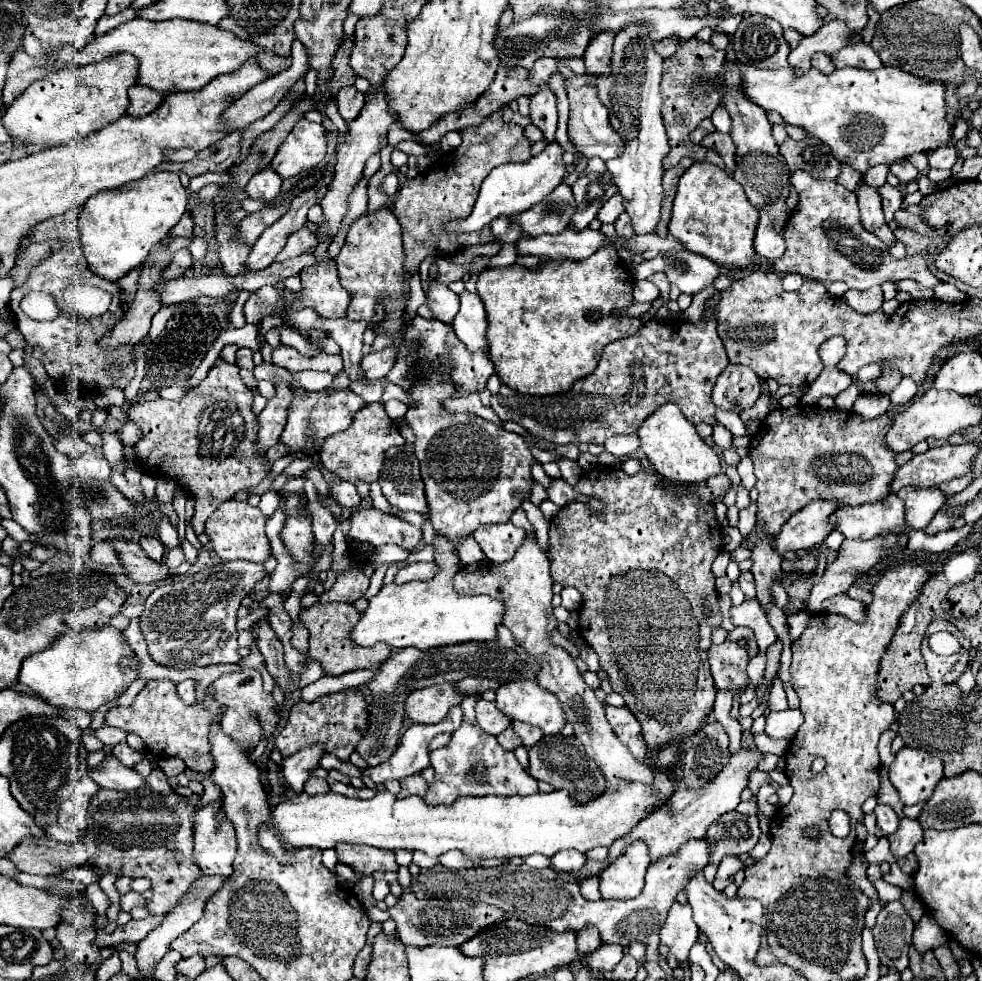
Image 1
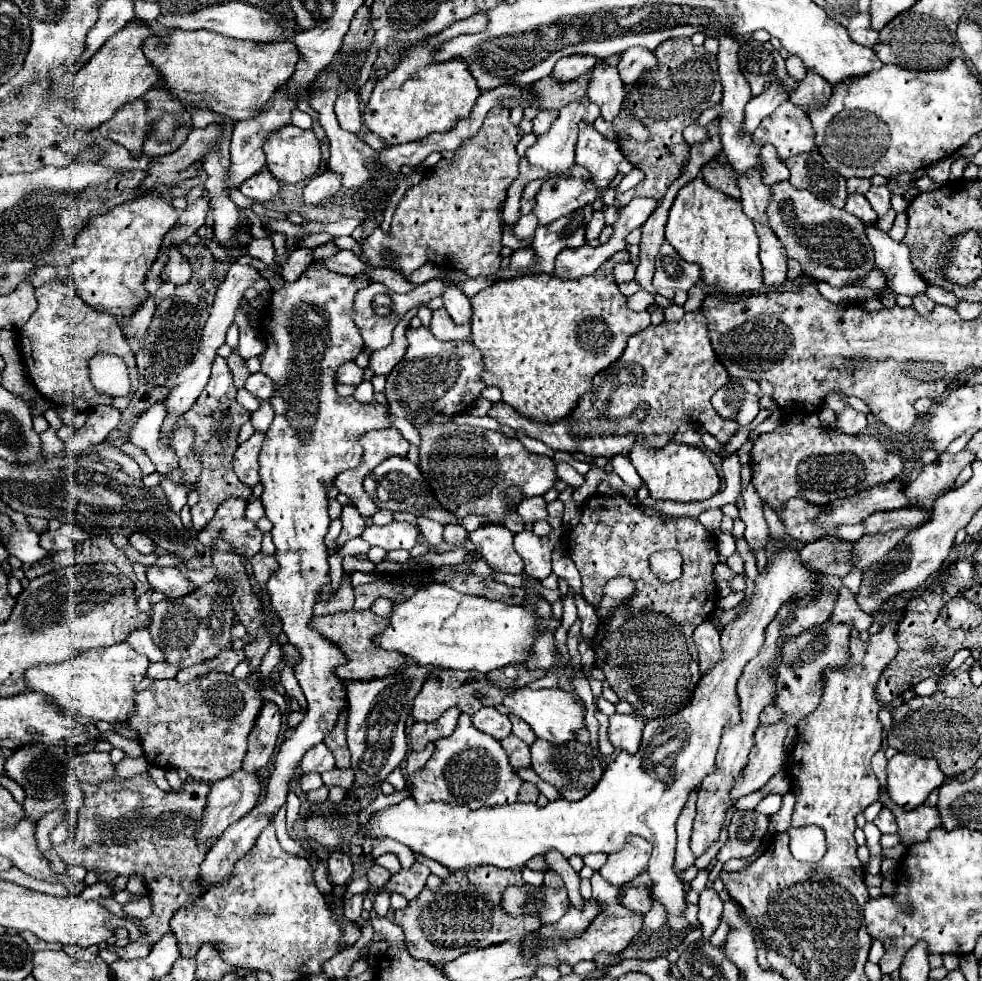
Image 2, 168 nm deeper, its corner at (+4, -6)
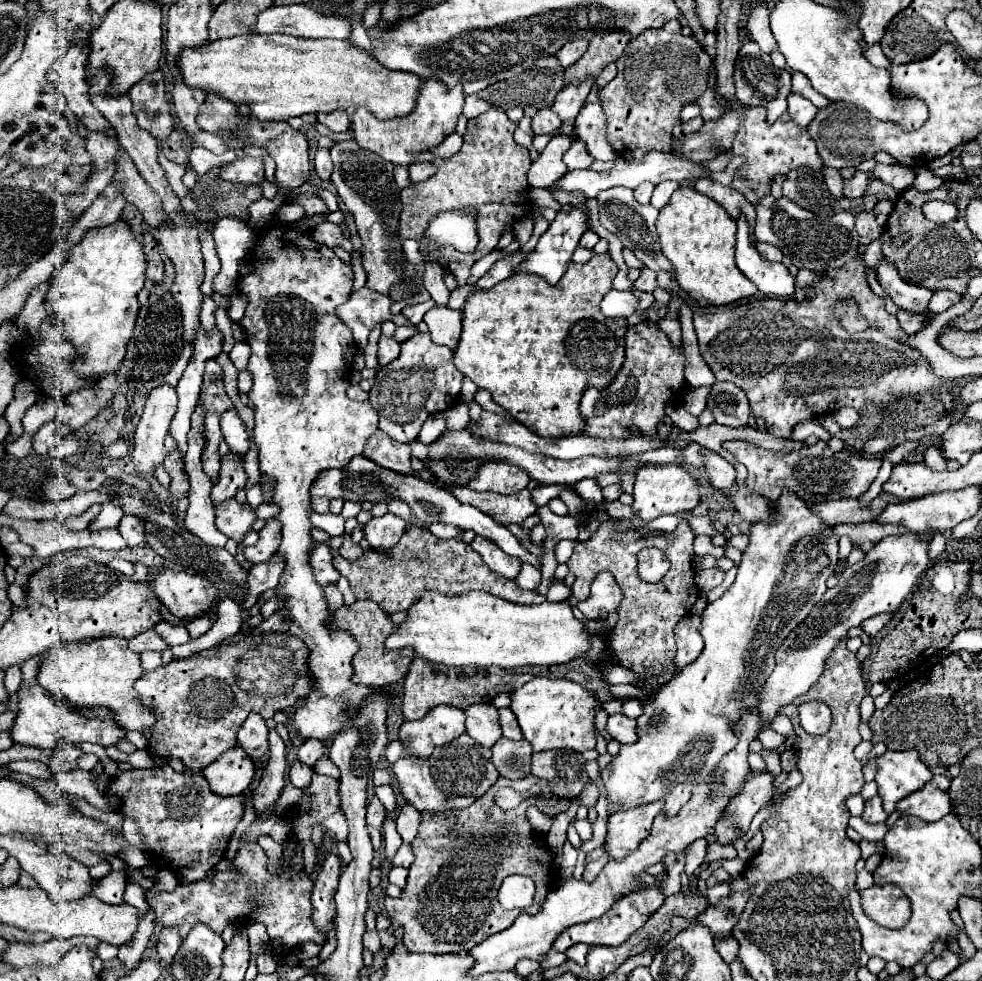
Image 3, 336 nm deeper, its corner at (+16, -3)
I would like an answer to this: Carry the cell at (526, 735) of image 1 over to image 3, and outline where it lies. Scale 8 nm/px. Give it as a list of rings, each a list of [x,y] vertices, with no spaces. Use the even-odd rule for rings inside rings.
[[[498,709],[500,713],[500,725],[502,725],[502,733],[508,739],[522,739],[522,731],[518,727],[516,715],[510,709]]]

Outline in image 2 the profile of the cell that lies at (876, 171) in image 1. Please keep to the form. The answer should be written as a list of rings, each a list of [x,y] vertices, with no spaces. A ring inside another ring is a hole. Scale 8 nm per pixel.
[[[850,178],[850,180],[846,180],[846,186],[848,186],[848,194],[864,194],[864,192],[868,192],[868,188],[872,184],[868,178]]]

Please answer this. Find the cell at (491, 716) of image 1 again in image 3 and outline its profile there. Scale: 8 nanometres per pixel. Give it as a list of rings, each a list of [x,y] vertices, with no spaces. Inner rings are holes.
[[[478,703],[464,711],[466,733],[482,747],[492,747],[500,737],[502,729],[498,723],[498,709],[490,703]]]

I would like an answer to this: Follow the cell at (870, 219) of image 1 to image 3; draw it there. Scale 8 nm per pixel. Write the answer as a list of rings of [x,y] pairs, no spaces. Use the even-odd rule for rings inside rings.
[[[880,259],[876,267],[876,277],[882,289],[892,297],[892,301],[912,313],[926,313],[928,301],[932,297],[932,291],[920,289],[920,285],[912,285],[904,281],[896,269],[896,265],[888,263],[886,259]]]

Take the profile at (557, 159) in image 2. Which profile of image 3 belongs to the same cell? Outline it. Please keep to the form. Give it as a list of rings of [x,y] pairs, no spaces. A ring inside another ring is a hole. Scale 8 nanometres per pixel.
[[[584,81],[580,85],[570,85],[566,89],[562,89],[556,99],[552,101],[550,109],[562,119],[562,121],[574,121],[574,117],[580,113],[588,93],[590,93],[590,87],[592,87],[594,81]]]

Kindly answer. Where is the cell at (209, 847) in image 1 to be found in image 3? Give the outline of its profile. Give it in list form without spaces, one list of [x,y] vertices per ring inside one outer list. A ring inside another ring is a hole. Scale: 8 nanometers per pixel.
[[[234,747],[228,753],[222,753],[202,773],[212,793],[220,797],[232,797],[242,795],[248,789],[254,777],[254,763],[248,755],[244,755],[240,747]]]

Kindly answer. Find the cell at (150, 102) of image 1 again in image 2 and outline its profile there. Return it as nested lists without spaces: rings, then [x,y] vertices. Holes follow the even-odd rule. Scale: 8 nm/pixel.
[[[136,100],[132,104],[126,104],[112,116],[112,120],[100,124],[100,134],[104,138],[114,140],[116,144],[122,144],[132,156],[140,156],[142,152],[142,138],[146,134],[146,104],[144,100]]]

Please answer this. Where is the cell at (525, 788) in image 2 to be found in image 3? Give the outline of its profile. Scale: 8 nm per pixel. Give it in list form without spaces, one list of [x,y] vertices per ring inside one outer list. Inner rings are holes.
[[[534,775],[520,781],[508,781],[500,777],[484,797],[478,797],[468,809],[444,811],[444,813],[422,813],[422,823],[416,839],[412,841],[414,863],[410,867],[408,883],[402,889],[400,899],[386,899],[386,915],[392,923],[404,929],[404,947],[412,953],[466,953],[486,937],[508,929],[520,909],[506,911],[498,901],[498,889],[508,875],[528,875],[536,883],[540,901],[524,909],[534,915],[546,893],[554,887],[554,855],[540,845],[538,837],[532,835],[532,827],[526,821],[526,809],[536,805],[540,811],[556,817],[566,811],[568,805],[558,801],[550,791],[550,785]],[[532,785],[540,785],[542,793],[528,797],[516,809],[502,811],[494,803],[494,795],[500,787],[514,787],[516,791],[528,791]]]

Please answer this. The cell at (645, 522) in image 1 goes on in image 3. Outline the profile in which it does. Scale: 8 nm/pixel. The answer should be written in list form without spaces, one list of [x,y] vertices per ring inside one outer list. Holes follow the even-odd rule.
[[[616,519],[604,521],[598,531],[586,539],[576,541],[574,553],[568,559],[568,571],[576,575],[576,581],[572,585],[572,595],[578,601],[584,601],[588,597],[590,583],[594,581],[598,571],[610,571],[616,577],[620,585],[624,599],[618,607],[618,623],[608,635],[608,647],[618,655],[618,665],[634,671],[634,675],[642,681],[644,691],[660,691],[664,683],[676,675],[676,637],[674,627],[678,621],[694,607],[698,599],[698,587],[694,581],[694,533],[688,525],[688,521],[682,521],[672,533],[658,533],[658,535],[640,535],[634,529],[628,529],[624,533],[614,529]],[[642,547],[658,547],[664,553],[668,553],[668,559],[672,563],[668,575],[658,583],[644,583],[640,581],[636,573],[636,555]]]

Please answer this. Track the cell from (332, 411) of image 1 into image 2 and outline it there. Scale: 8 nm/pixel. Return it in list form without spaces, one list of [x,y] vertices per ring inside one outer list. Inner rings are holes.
[[[314,262],[308,266],[308,270],[294,282],[294,284],[284,284],[284,288],[274,290],[270,296],[270,302],[260,310],[258,314],[258,330],[262,332],[266,340],[266,350],[260,356],[262,362],[262,372],[274,382],[276,392],[268,400],[274,410],[274,422],[270,424],[266,432],[266,440],[262,444],[260,452],[260,480],[264,484],[264,494],[262,494],[262,504],[266,508],[266,518],[274,524],[272,528],[272,540],[276,544],[276,560],[280,568],[270,576],[266,584],[266,592],[270,596],[270,604],[276,610],[276,614],[282,620],[282,630],[288,636],[290,644],[294,644],[302,656],[300,664],[294,668],[294,674],[304,690],[304,696],[308,700],[308,710],[304,714],[304,720],[298,724],[298,728],[280,744],[280,750],[274,758],[274,772],[268,778],[266,786],[266,798],[256,804],[246,816],[242,816],[238,822],[230,824],[226,832],[220,836],[220,840],[212,846],[212,850],[206,854],[202,862],[202,886],[204,890],[220,880],[228,880],[234,864],[252,848],[260,832],[266,828],[266,824],[272,822],[274,814],[280,810],[280,806],[286,802],[288,796],[288,784],[296,774],[296,766],[300,758],[308,752],[308,748],[316,746],[326,738],[326,734],[336,726],[338,716],[344,712],[348,700],[346,700],[346,686],[344,682],[336,676],[336,668],[346,664],[344,652],[326,640],[322,634],[318,634],[314,628],[310,628],[312,620],[312,608],[318,602],[322,588],[330,584],[330,566],[328,566],[328,552],[324,544],[324,536],[328,534],[330,526],[330,516],[328,516],[328,492],[326,486],[334,484],[334,478],[338,472],[352,470],[360,464],[362,460],[362,446],[358,442],[360,436],[364,436],[370,430],[382,430],[388,428],[388,408],[372,402],[364,404],[358,402],[354,396],[340,396],[336,394],[336,370],[344,362],[356,360],[356,356],[362,352],[364,342],[362,336],[352,320],[352,300],[354,294],[370,284],[370,274],[360,272],[356,276],[344,276],[338,272],[328,270],[324,264]]]

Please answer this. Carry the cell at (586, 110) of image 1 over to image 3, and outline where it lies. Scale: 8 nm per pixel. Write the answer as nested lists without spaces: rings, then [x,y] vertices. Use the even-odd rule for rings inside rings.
[[[574,141],[570,145],[570,149],[564,153],[564,163],[568,165],[570,171],[574,169],[590,169],[590,165],[594,163],[594,157],[588,153],[584,141]]]

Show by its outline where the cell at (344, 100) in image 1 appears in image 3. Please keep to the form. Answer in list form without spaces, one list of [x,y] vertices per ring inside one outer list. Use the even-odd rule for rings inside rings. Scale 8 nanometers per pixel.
[[[336,109],[336,113],[318,113],[316,117],[320,123],[324,123],[328,129],[332,129],[336,133],[342,133],[350,127],[350,119],[344,109]]]

